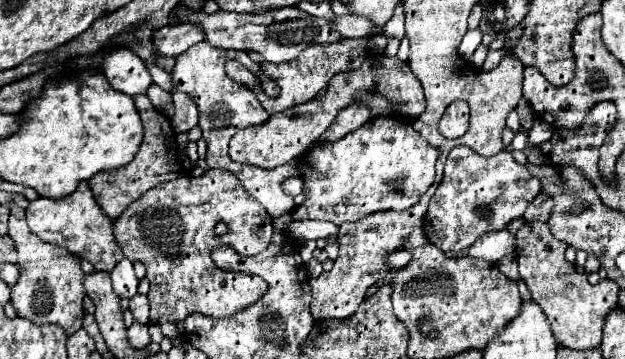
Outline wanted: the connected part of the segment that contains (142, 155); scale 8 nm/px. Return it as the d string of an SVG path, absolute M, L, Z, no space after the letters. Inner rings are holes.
M135 95L133 101L135 101L135 107L141 115L143 133L145 133L141 147L139 147L137 155L133 157L133 163L129 163L127 167L119 167L117 171L97 173L97 175L93 175L93 179L89 179L89 187L95 195L95 201L111 219L117 219L123 213L123 209L129 203L133 203L135 199L139 199L147 189L151 189L163 181L173 179L173 175L183 173L183 169L179 165L179 155L177 155L175 131L173 131L169 119L151 105L147 95Z

